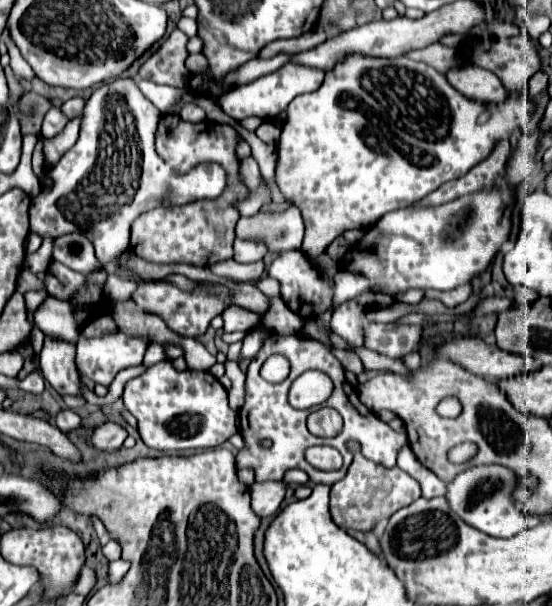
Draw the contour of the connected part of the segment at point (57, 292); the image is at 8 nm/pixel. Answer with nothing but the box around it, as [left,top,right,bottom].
[46,262,84,300]

